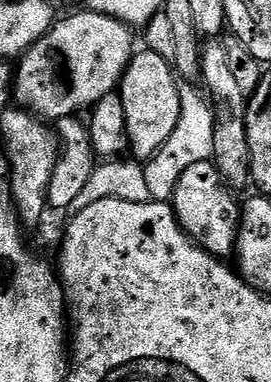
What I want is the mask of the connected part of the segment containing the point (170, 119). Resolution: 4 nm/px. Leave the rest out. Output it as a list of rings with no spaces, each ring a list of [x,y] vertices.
[[[137,51],[120,85],[124,110],[129,114],[131,153],[140,162],[150,161],[172,138],[181,118],[178,80],[171,61],[152,51]]]

